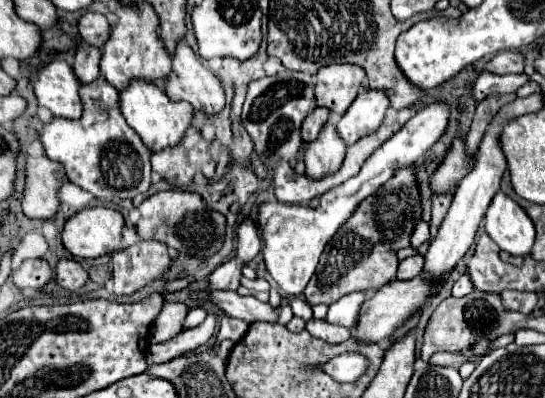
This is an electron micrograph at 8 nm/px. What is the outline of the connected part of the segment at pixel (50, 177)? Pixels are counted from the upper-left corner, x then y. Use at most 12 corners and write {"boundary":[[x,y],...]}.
{"boundary":[[28,157],[24,215],[56,217],[62,165]]}

